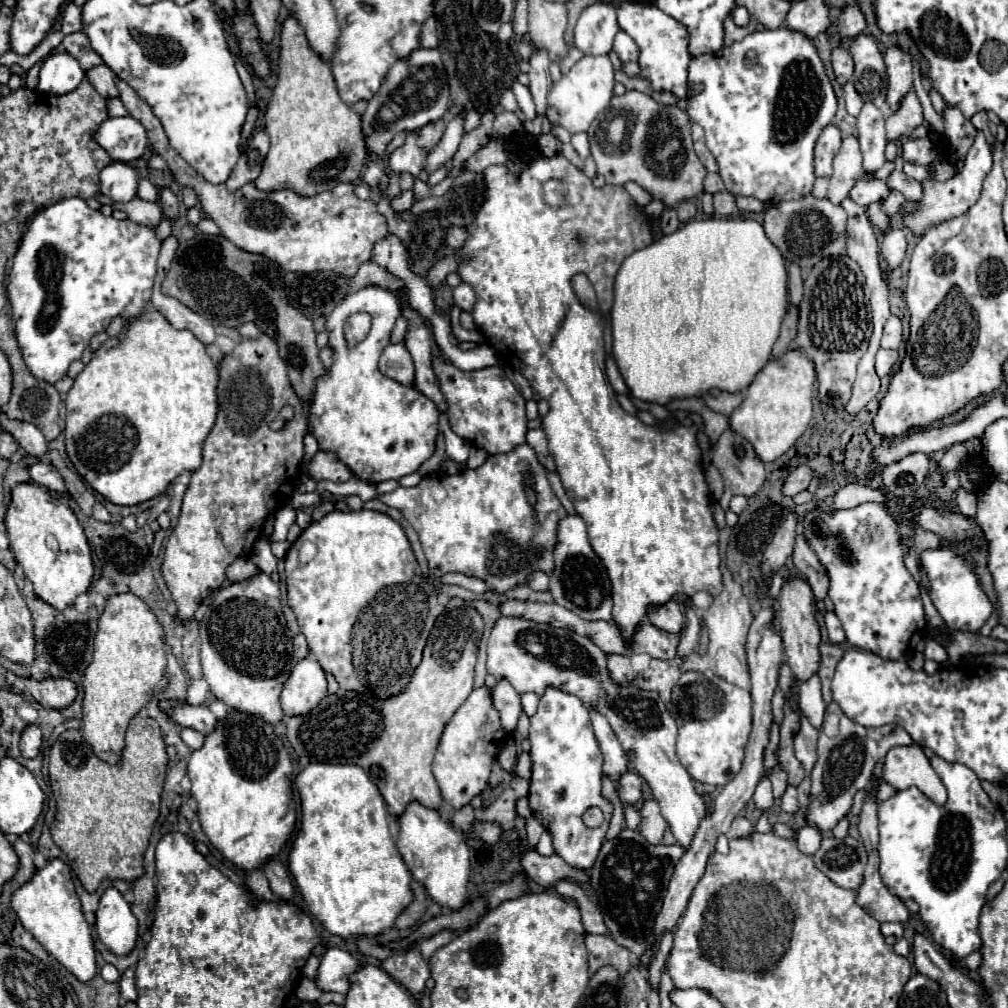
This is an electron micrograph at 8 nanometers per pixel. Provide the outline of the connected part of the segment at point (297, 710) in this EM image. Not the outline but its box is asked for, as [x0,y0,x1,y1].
[280,655,326,715]

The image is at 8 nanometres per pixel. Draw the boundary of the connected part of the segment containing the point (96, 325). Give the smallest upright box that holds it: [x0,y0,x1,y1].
[8,197,160,383]

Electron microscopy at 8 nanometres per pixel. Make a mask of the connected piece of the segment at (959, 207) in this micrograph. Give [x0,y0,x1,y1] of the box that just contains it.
[902,131,992,233]

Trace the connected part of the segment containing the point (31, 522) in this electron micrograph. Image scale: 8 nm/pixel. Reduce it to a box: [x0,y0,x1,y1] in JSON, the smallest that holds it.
[6,483,94,611]

